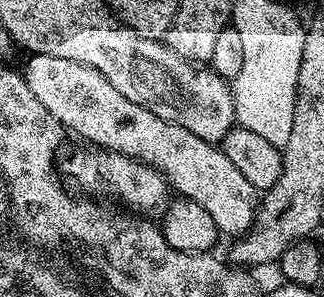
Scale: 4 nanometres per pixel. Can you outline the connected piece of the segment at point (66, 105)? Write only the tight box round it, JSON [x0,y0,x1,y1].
[21,53,259,235]

